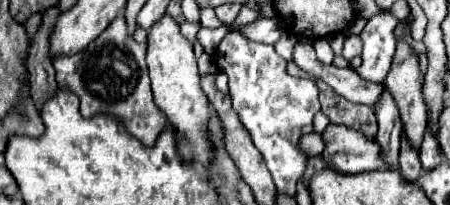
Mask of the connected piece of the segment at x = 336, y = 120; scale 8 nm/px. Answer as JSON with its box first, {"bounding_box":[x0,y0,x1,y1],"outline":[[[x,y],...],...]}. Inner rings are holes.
{"bounding_box":[315,80,377,138],"outline":[[[315,80],[315,84],[319,88],[321,110],[333,124],[345,124],[349,128],[355,128],[367,138],[377,136],[377,118],[369,106],[359,106],[341,98],[337,92],[331,90],[331,86],[321,80]]]}

